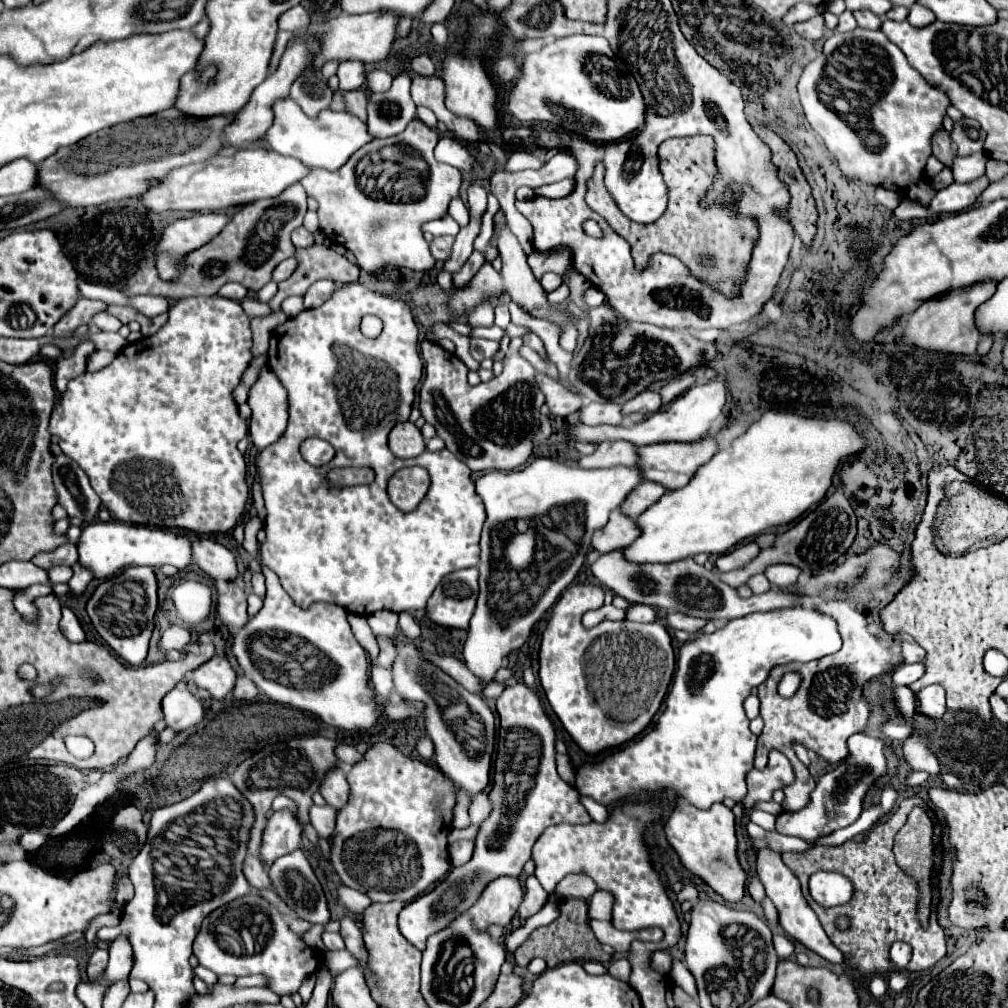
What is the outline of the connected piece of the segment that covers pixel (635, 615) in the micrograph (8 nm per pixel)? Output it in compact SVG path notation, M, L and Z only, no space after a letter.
M633 604L631 606L631 620L635 620L635 622L655 622L657 620L657 614L649 606Z

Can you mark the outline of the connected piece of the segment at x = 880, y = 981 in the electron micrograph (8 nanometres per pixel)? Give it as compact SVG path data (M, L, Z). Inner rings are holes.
M875 976L868 985L869 991L876 999L881 999L887 992L888 986L885 979Z

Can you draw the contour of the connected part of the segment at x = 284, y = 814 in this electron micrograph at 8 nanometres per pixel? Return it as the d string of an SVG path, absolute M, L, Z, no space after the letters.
M291 810L273 812L263 830L263 846L261 846L261 862L269 868L275 858L301 848L301 826Z

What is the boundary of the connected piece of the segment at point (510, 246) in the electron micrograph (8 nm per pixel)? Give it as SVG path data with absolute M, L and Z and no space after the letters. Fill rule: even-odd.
M499 210L499 212L493 216L493 226L495 226L495 230L499 230L497 249L499 250L499 255L502 260L501 272L495 272L491 264L483 264L481 270L475 274L475 278L473 278L463 290L455 290L455 288L453 288L451 274L444 269L441 270L436 277L436 281L444 290L451 292L449 306L453 308L453 312L455 312L457 316L463 316L463 314L467 314L473 306L481 304L483 300L487 300L487 298L491 298L491 296L501 296L501 292L507 292L513 302L517 302L521 308L529 310L533 316L545 318L545 320L555 322L555 324L561 324L561 326L563 326L561 346L563 346L563 350L573 352L575 346L577 346L577 326L575 326L565 314L561 314L557 308L553 308L553 306L547 302L547 294L545 294L543 286L535 280L535 276L531 274L531 270L529 270L529 266L527 266L527 256L523 254L523 250L521 250L517 238L515 238L515 236L511 234L511 230L507 228L503 210Z

